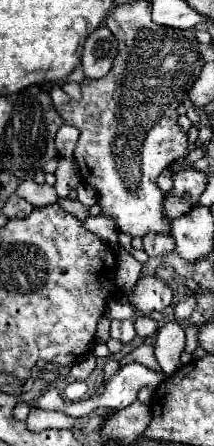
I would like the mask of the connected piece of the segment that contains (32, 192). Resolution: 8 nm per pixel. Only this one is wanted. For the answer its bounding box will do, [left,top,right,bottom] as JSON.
[16,179,58,207]

